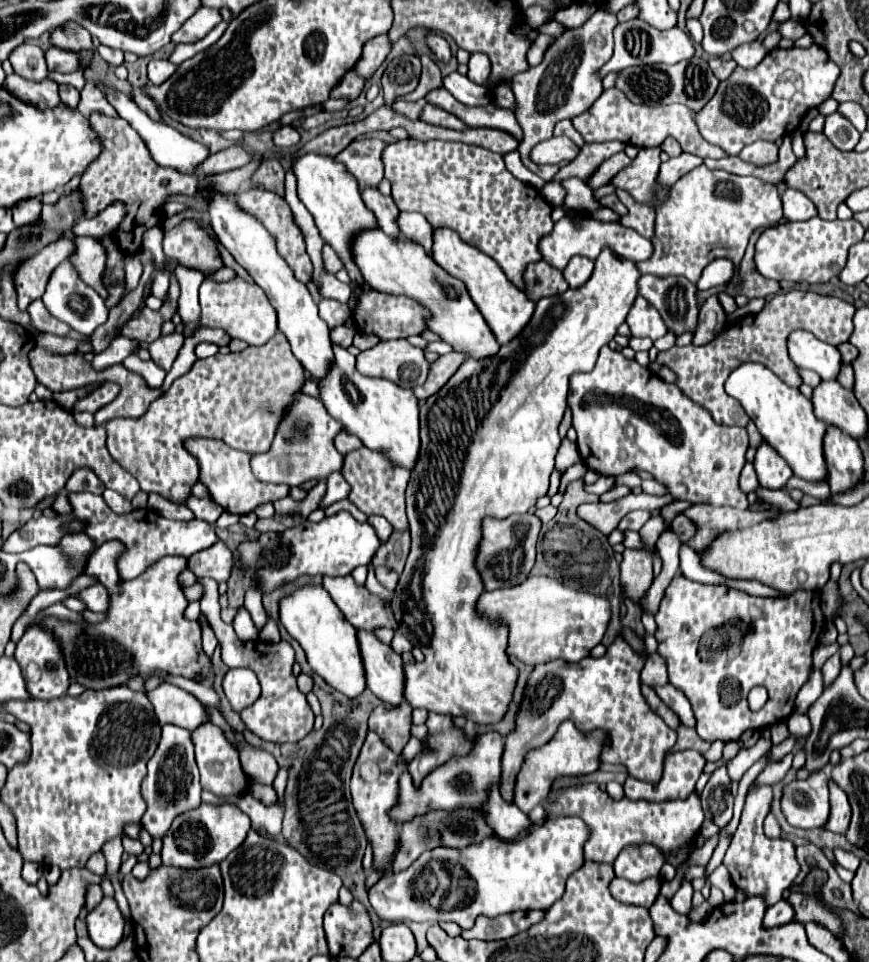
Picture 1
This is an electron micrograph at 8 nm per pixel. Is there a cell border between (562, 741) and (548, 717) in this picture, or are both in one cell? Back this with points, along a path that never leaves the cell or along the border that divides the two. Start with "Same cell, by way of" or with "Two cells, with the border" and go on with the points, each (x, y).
Two cells, with the border (525, 756), (530, 751), (549, 743), (564, 721), (572, 720), (580, 731), (592, 732), (600, 729)

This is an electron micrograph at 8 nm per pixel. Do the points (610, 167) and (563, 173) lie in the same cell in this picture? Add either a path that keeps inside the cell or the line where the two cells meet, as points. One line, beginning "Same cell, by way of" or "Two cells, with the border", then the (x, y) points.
Two cells, with the border (587, 182), (606, 159), (609, 159), (616, 153), (623, 152)

